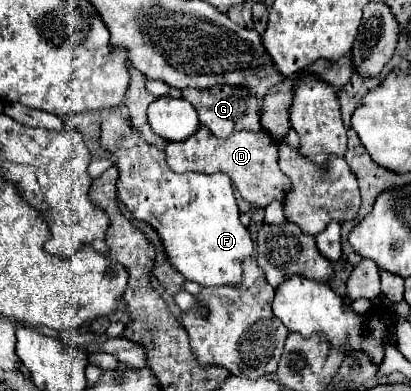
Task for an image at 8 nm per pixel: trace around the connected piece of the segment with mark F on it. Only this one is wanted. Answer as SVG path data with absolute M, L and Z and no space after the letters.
M121 109L105 111L101 117L101 145L111 151L119 169L119 199L133 217L151 223L163 239L173 267L185 279L203 287L239 285L243 279L243 259L253 257L253 241L239 221L239 207L231 179L225 173L175 173L167 167L161 149L145 143L127 125Z

